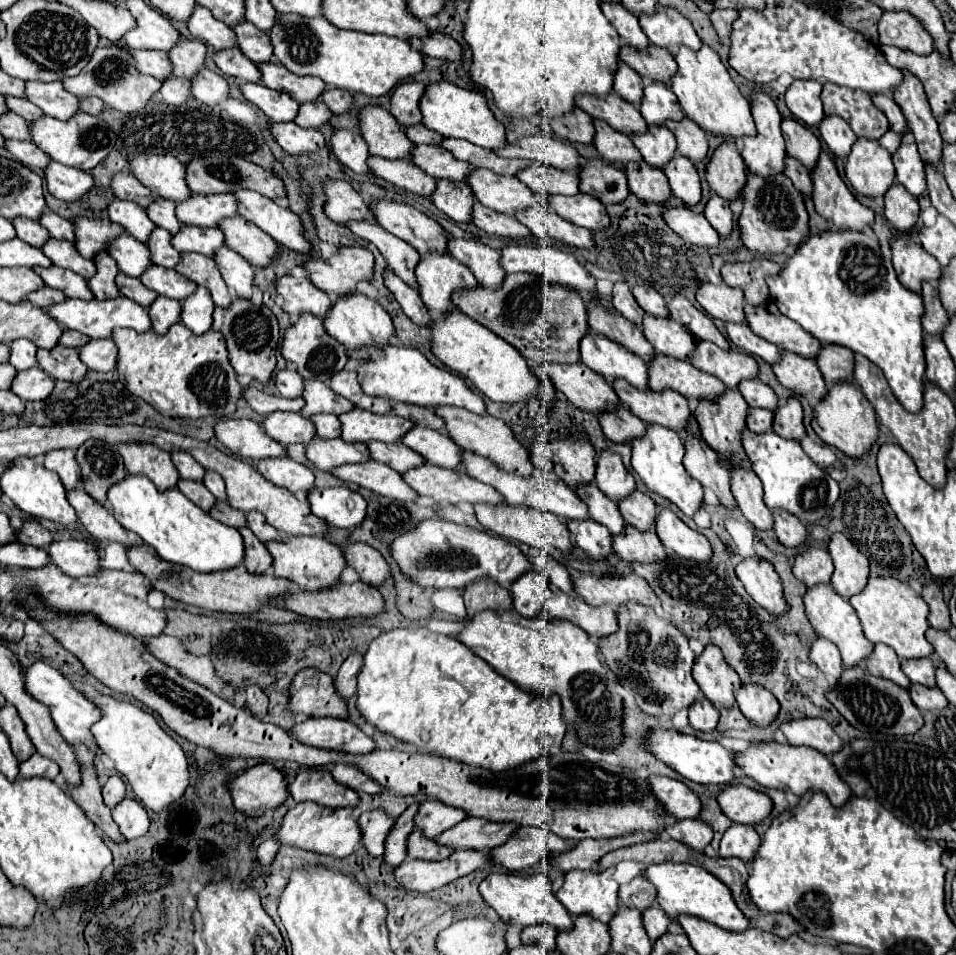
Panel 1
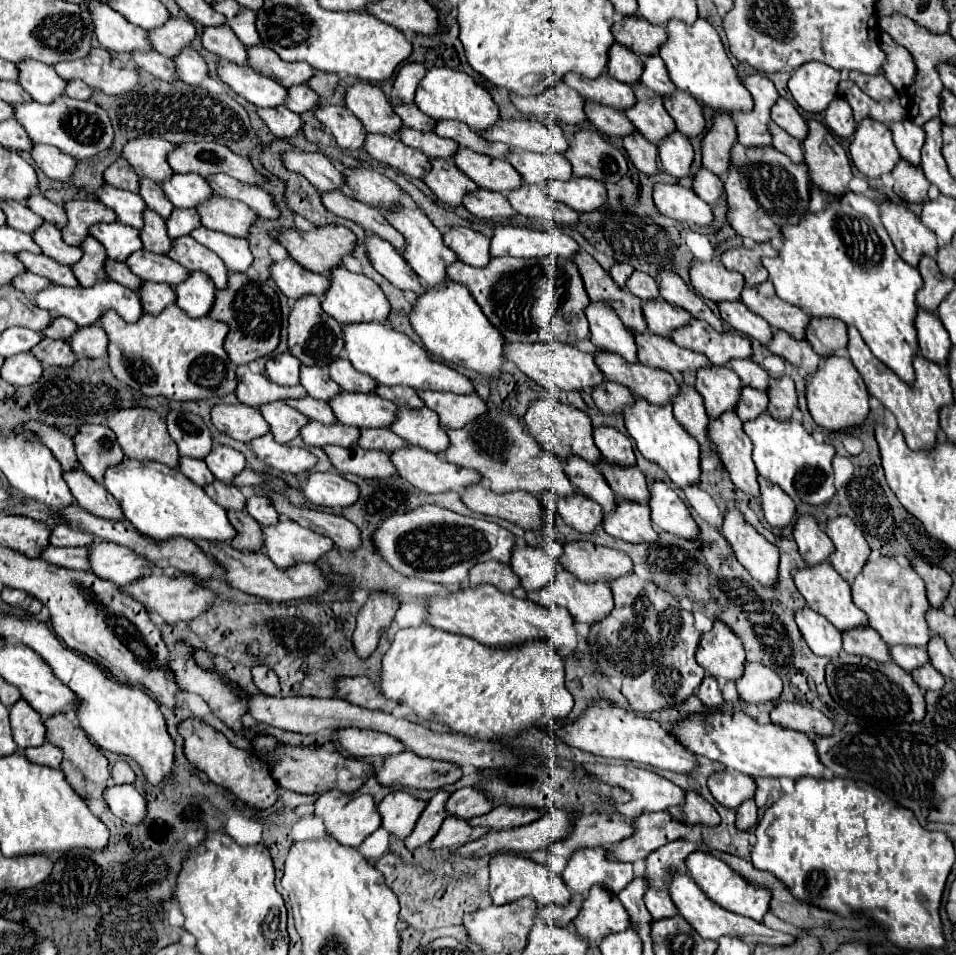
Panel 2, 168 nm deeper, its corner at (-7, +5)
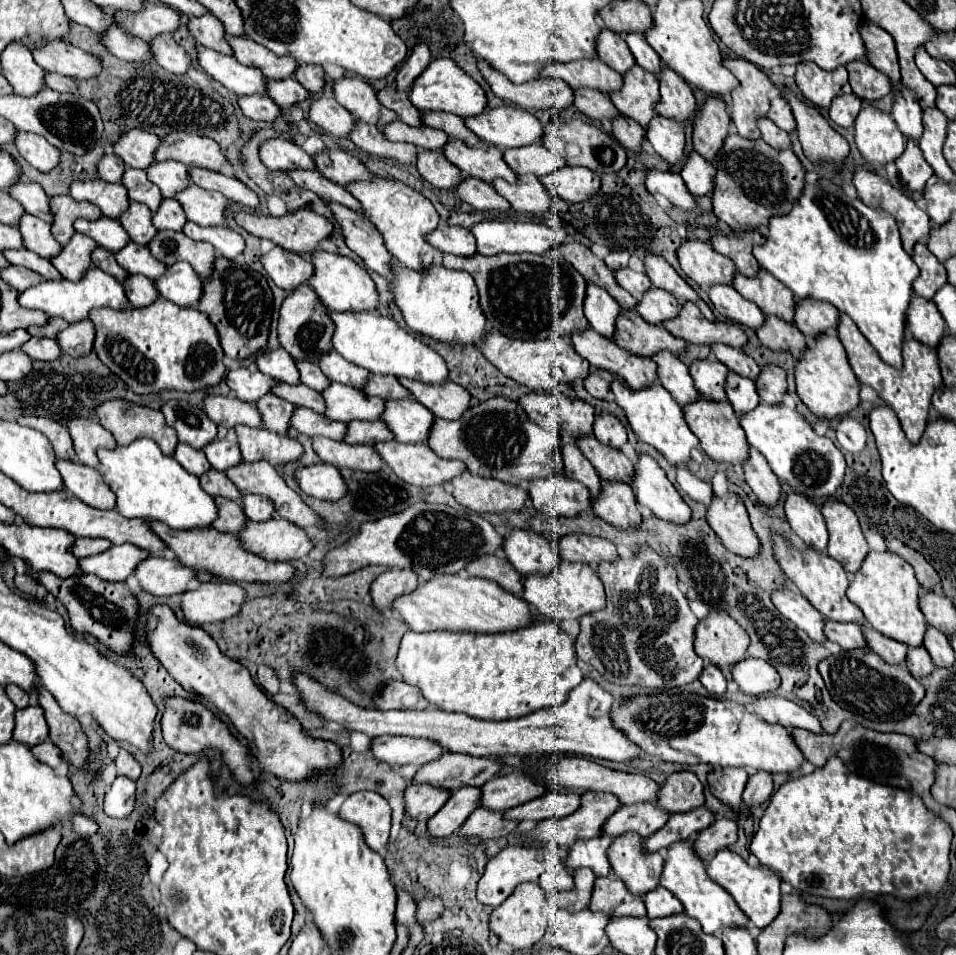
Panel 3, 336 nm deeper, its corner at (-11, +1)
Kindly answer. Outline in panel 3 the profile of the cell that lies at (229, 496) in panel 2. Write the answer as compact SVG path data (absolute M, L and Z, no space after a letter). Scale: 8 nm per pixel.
M208 470L208 474L202 474L200 476L200 484L202 488L210 494L210 496L224 496L224 498L230 498L230 500L236 500L236 502L242 502L242 494L240 490L228 480L228 476L220 470Z

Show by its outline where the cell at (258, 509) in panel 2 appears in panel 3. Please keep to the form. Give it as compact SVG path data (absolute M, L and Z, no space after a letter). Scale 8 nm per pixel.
M244 494L242 496L242 510L248 520L260 522L260 520L272 518L274 502L266 496L260 496L260 494Z

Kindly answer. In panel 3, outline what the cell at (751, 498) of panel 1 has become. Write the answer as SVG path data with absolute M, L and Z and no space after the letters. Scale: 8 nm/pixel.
M700 394L700 398L696 398L696 402L692 402L692 406L688 406L688 410L684 410L684 420L688 422L688 426L692 426L692 432L700 440L702 450L712 460L740 466L748 458L746 434L738 422L736 412L732 410L732 406L726 400L724 402L712 402L710 398L702 398L702 394Z

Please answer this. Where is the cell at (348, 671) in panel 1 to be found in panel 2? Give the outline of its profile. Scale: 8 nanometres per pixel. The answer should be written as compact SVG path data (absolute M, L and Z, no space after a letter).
M372 592L358 612L358 624L352 636L354 650L358 658L368 658L382 636L382 632L390 626L392 616L398 610L398 600L388 592Z

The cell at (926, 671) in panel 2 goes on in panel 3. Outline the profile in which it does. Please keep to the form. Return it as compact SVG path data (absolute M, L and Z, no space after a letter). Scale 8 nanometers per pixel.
M916 646L916 648L908 648L908 658L906 658L906 666L912 672L912 676L916 676L916 680L920 680L922 676L932 674L932 670L936 668L930 660L930 654L924 646Z

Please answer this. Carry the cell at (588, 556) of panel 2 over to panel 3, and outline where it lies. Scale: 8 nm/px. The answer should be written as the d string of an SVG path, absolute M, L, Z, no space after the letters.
M566 534L560 538L558 546L562 558L568 562L586 562L590 566L598 566L602 560L614 562L618 558L612 542L588 534Z

